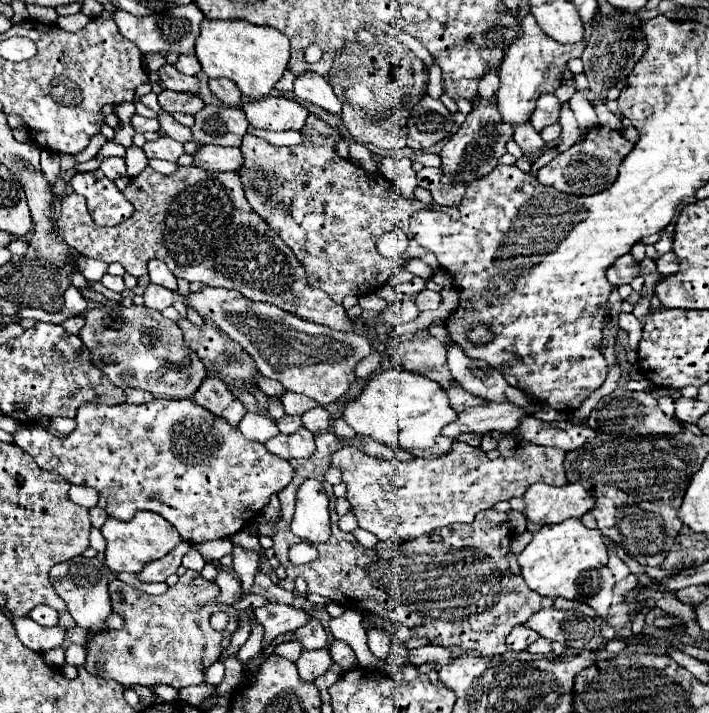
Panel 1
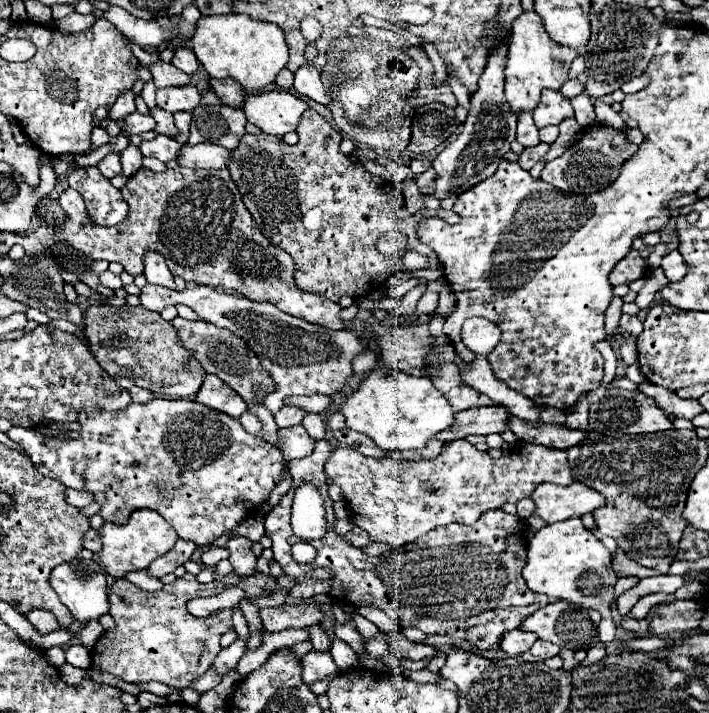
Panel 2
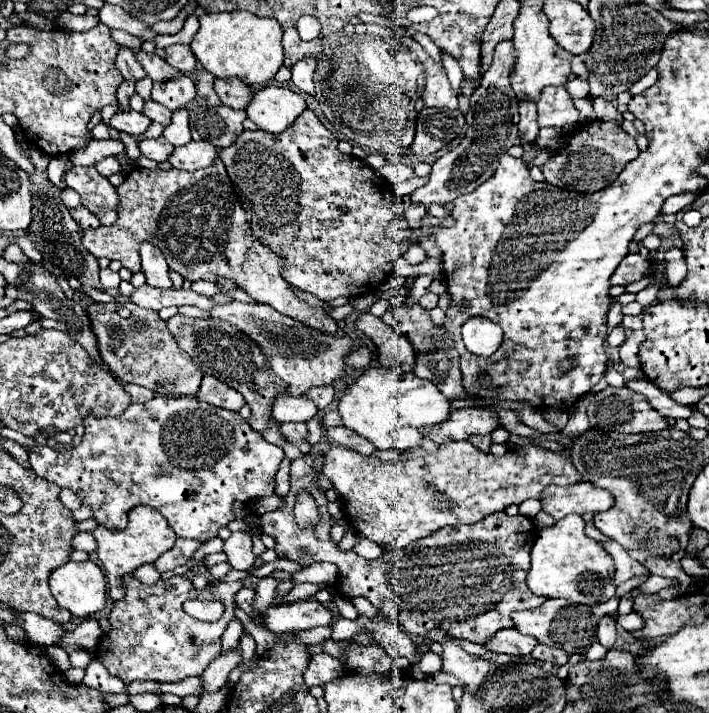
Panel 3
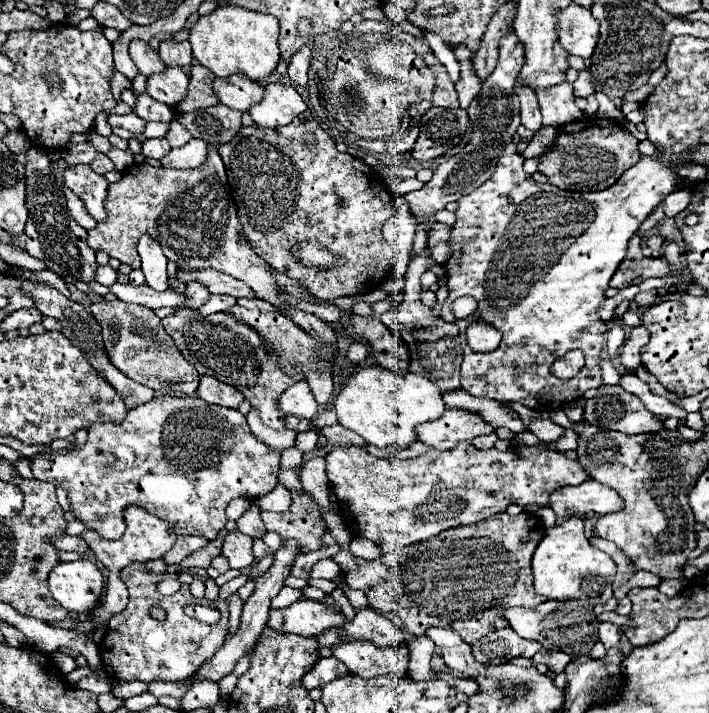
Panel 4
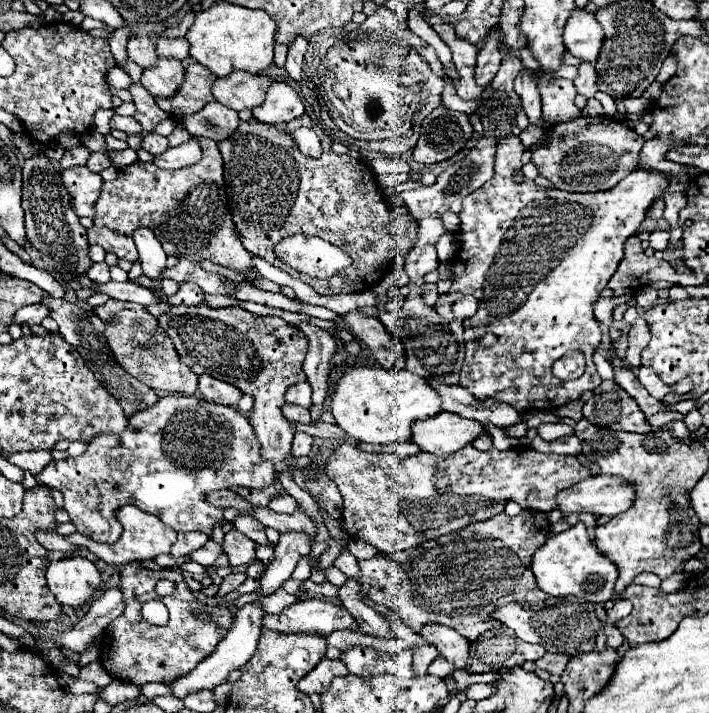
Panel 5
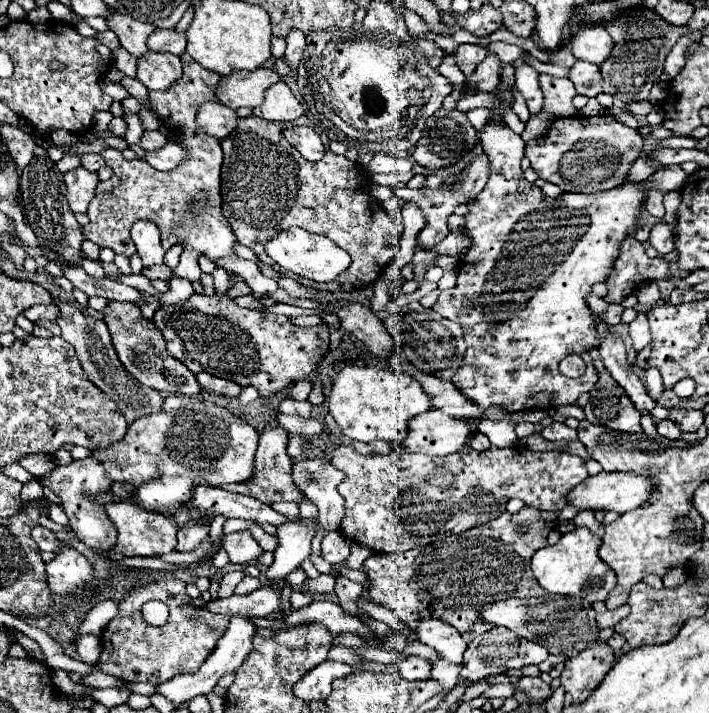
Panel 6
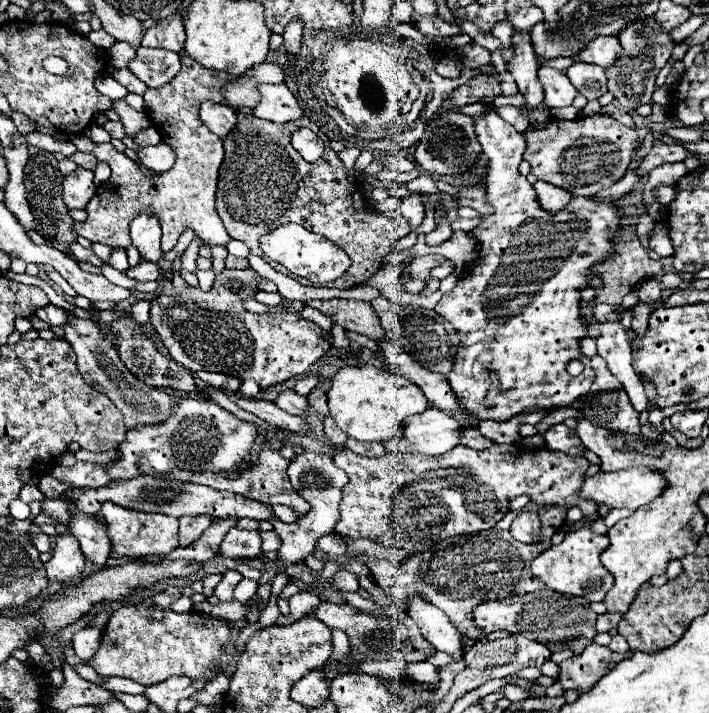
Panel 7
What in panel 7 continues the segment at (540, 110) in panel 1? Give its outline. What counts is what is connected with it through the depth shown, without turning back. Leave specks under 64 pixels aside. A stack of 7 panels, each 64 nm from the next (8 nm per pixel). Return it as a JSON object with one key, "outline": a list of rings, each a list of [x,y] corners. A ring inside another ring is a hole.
{"outline":[[[540,68],[538,70],[538,78],[540,84],[544,88],[544,104],[546,108],[554,110],[554,108],[564,108],[564,106],[572,106],[574,96],[578,94],[576,88],[570,84],[568,76],[560,70],[554,68]]]}

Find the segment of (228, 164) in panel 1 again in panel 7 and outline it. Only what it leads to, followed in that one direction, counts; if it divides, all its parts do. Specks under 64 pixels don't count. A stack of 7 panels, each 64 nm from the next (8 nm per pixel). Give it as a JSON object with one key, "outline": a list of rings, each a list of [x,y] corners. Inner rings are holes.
{"outline":[[[160,142],[158,146],[148,146],[148,148],[140,148],[138,152],[138,160],[154,170],[154,172],[166,172],[174,166],[176,162],[176,152],[172,150],[172,146],[168,146],[166,142]]]}

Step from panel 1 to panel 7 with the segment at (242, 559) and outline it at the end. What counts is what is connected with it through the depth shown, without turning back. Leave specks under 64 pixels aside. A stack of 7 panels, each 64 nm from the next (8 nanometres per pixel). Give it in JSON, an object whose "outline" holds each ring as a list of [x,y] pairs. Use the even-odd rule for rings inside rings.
{"outline":[[[230,528],[230,532],[226,534],[226,538],[220,544],[220,552],[222,552],[222,556],[232,558],[232,560],[252,560],[262,554],[260,544],[262,544],[262,540],[260,540],[258,530]]]}

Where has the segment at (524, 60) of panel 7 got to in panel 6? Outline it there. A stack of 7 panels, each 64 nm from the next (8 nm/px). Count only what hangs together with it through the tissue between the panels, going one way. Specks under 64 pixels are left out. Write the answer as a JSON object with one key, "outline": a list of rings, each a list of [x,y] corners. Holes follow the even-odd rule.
{"outline":[[[516,60],[516,88],[524,96],[526,106],[530,110],[530,116],[536,116],[542,112],[542,92],[538,86],[538,72],[528,66],[524,60]]]}

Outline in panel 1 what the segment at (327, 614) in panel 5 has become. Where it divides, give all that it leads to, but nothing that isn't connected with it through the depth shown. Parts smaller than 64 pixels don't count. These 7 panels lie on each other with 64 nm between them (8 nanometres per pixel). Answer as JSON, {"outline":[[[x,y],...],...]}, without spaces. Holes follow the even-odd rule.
{"outline":[[[266,602],[260,608],[254,608],[254,618],[256,622],[264,628],[264,638],[262,646],[270,646],[278,636],[286,632],[294,632],[296,628],[304,626],[308,622],[308,614],[304,610],[286,606],[286,604],[274,604]]]}

